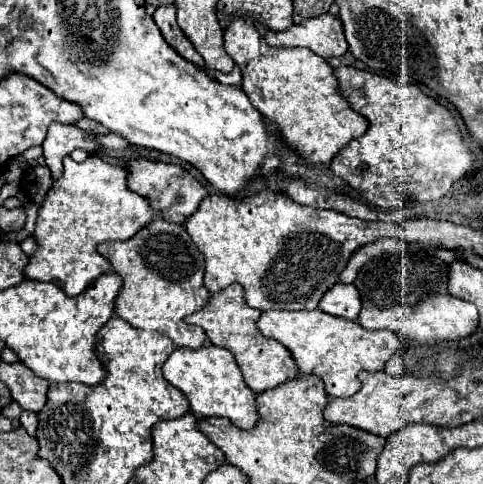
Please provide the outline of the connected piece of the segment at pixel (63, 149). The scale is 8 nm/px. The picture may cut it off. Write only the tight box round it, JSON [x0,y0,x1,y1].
[42,122,100,176]

